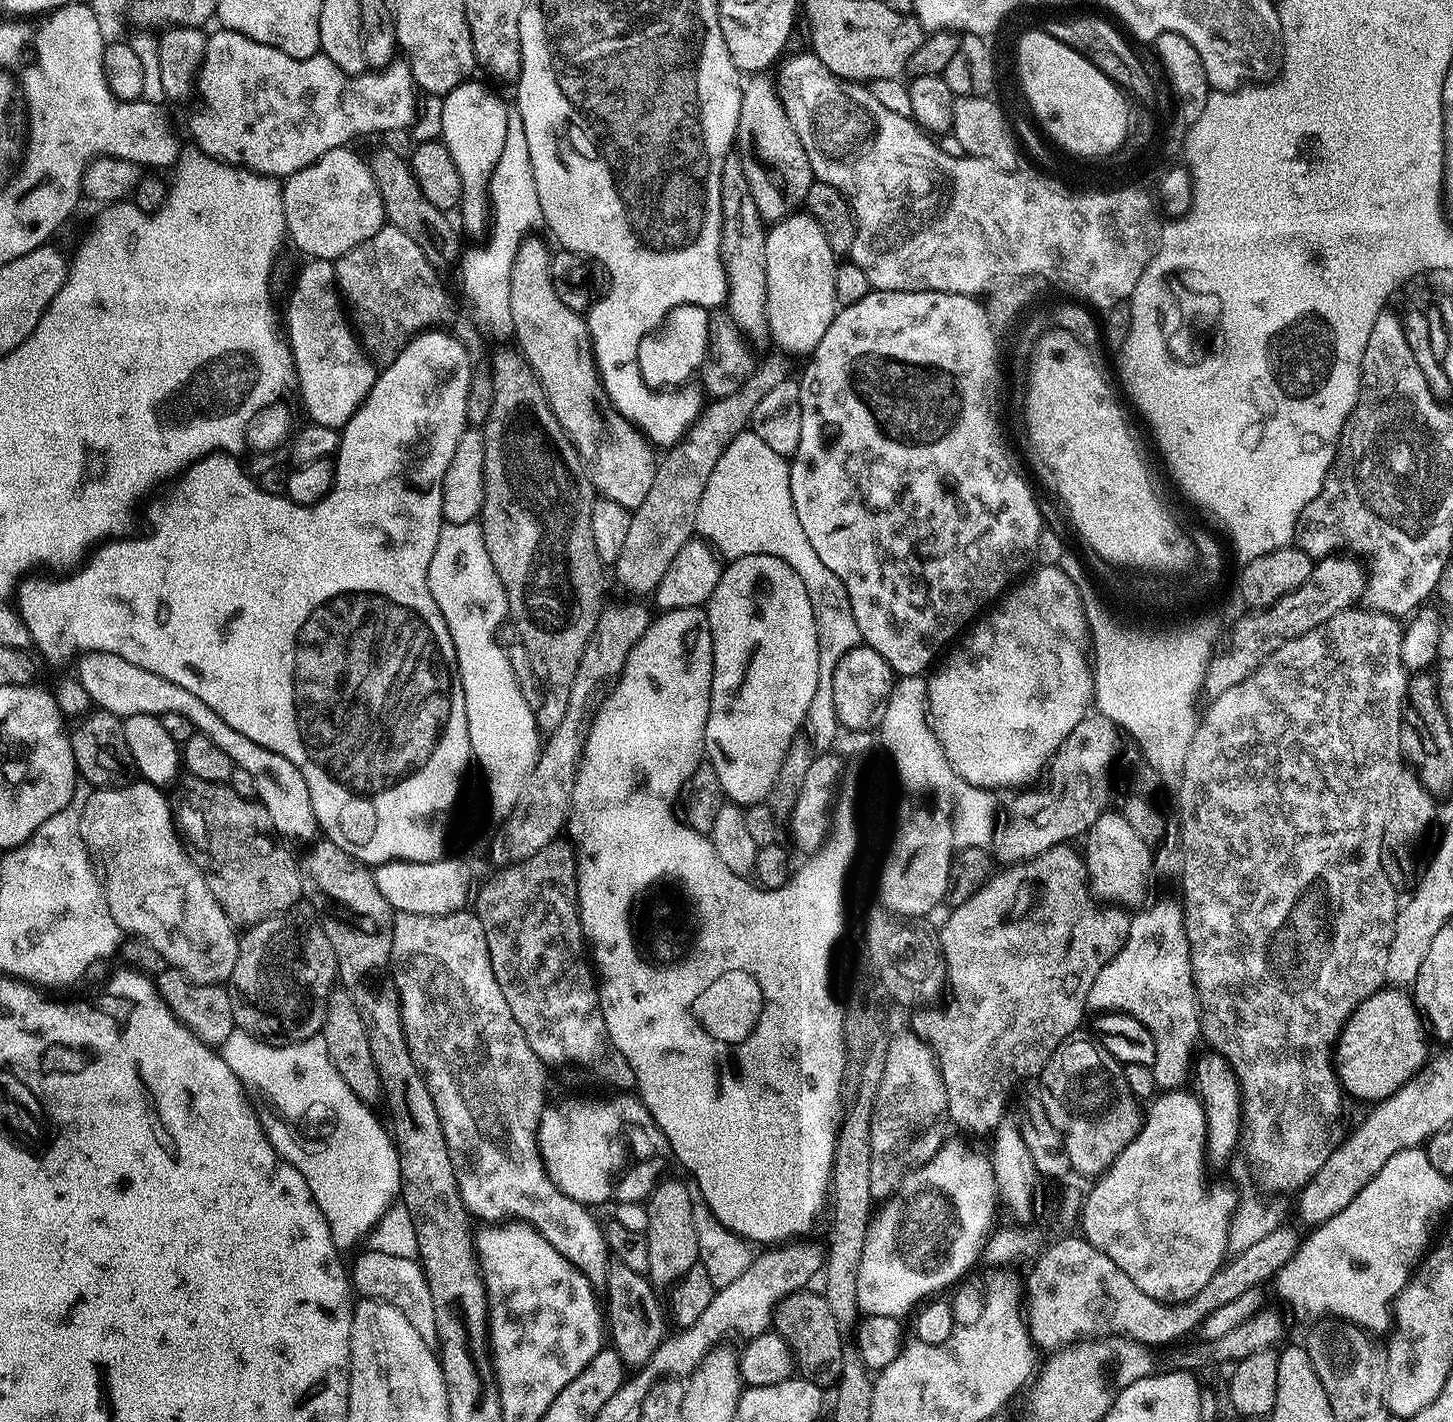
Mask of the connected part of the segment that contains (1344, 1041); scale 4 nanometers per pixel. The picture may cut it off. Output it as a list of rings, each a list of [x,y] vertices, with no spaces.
[[[1396,986],[1381,988],[1354,1009],[1352,1017],[1345,1024],[1336,1048],[1336,1065],[1342,1086],[1349,1097],[1361,1096],[1364,1100],[1372,1100],[1371,1102],[1384,1100],[1387,1096],[1393,1096],[1429,1063],[1428,1036],[1424,1033],[1425,1021],[1415,999],[1404,992],[1407,991]]]

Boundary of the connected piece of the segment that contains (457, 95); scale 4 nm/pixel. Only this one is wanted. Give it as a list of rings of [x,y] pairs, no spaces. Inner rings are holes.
[[[476,83],[459,84],[443,97],[440,136],[442,143],[450,150],[450,158],[454,158],[454,166],[458,166],[458,178],[462,178],[459,227],[465,237],[473,236],[476,239],[473,241],[480,242],[485,239],[490,228],[489,188],[492,172],[498,166],[498,158],[502,158],[502,146],[506,146],[510,108],[504,105],[498,93],[491,92],[484,84]]]

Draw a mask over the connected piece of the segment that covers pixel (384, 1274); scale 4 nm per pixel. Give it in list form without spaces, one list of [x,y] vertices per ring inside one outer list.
[[[375,1250],[367,1251],[362,1253],[353,1264],[350,1264],[353,1289],[361,1297],[379,1300],[381,1304],[389,1304],[402,1310],[402,1314],[410,1318],[410,1326],[414,1326],[414,1330],[418,1330],[418,1334],[422,1334],[424,1340],[435,1341],[434,1298],[430,1298],[430,1286],[424,1277],[423,1267],[410,1257],[402,1258]]]

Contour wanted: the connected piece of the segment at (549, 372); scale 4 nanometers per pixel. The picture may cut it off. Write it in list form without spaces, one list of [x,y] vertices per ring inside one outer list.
[[[534,235],[520,241],[510,274],[510,310],[514,318],[515,343],[542,382],[558,422],[584,462],[593,489],[620,506],[635,510],[642,506],[642,498],[650,494],[657,457],[652,457],[645,433],[637,430],[631,420],[613,407],[596,366],[589,321],[585,317],[583,320],[559,296],[561,293],[552,278],[553,253],[548,252],[547,246]]]

